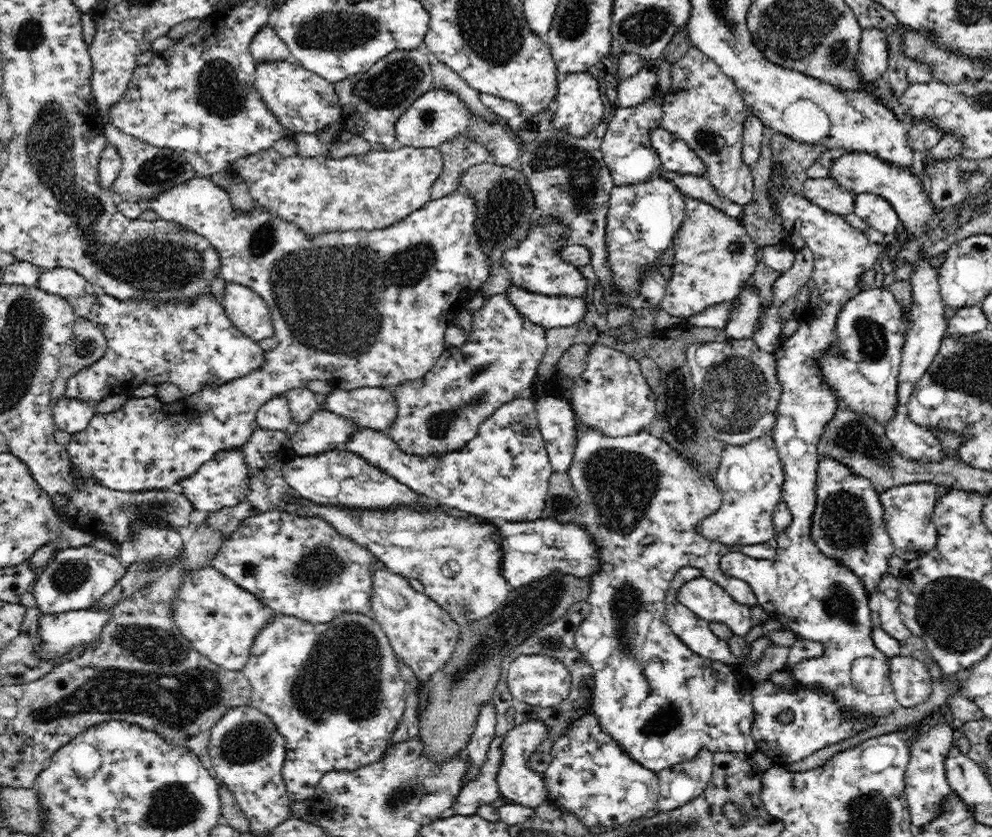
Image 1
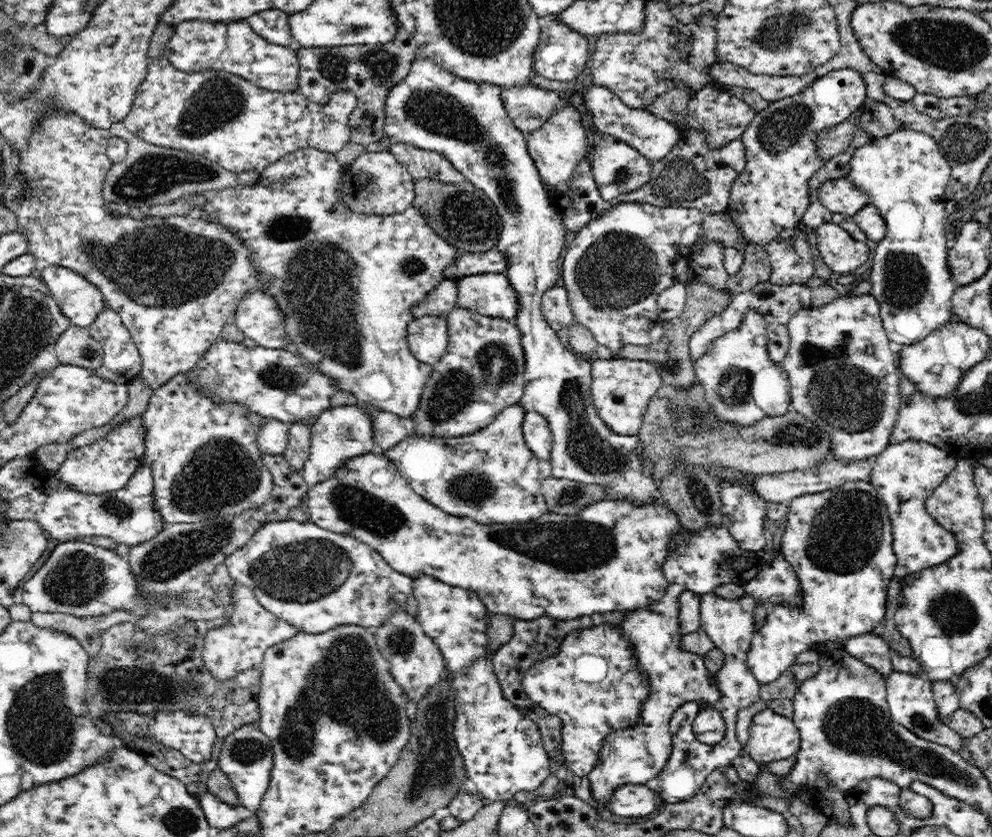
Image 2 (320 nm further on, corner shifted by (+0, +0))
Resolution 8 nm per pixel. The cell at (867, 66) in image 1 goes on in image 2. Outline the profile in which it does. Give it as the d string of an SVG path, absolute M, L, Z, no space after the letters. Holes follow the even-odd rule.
M844 68L831 70L826 76L811 82L810 86L802 89L798 94L769 102L766 109L755 113L748 128L739 138L745 146L746 166L732 183L729 205L724 212L730 215L748 243L764 247L782 231L798 225L802 215L810 206L808 182L825 163L817 155L816 143L814 143L816 134L820 131L824 133L832 130L834 126L844 122L857 111L867 97L867 83L862 73L856 68Z

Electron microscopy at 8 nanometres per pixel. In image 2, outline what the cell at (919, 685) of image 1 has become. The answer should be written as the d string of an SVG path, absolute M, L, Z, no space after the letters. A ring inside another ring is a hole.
M893 671L885 678L887 687L887 703L891 718L904 728L923 737L924 740L935 741L936 744L947 745L958 753L966 754L960 734L945 725L944 721L937 718L936 703L932 692L933 682L923 674Z

